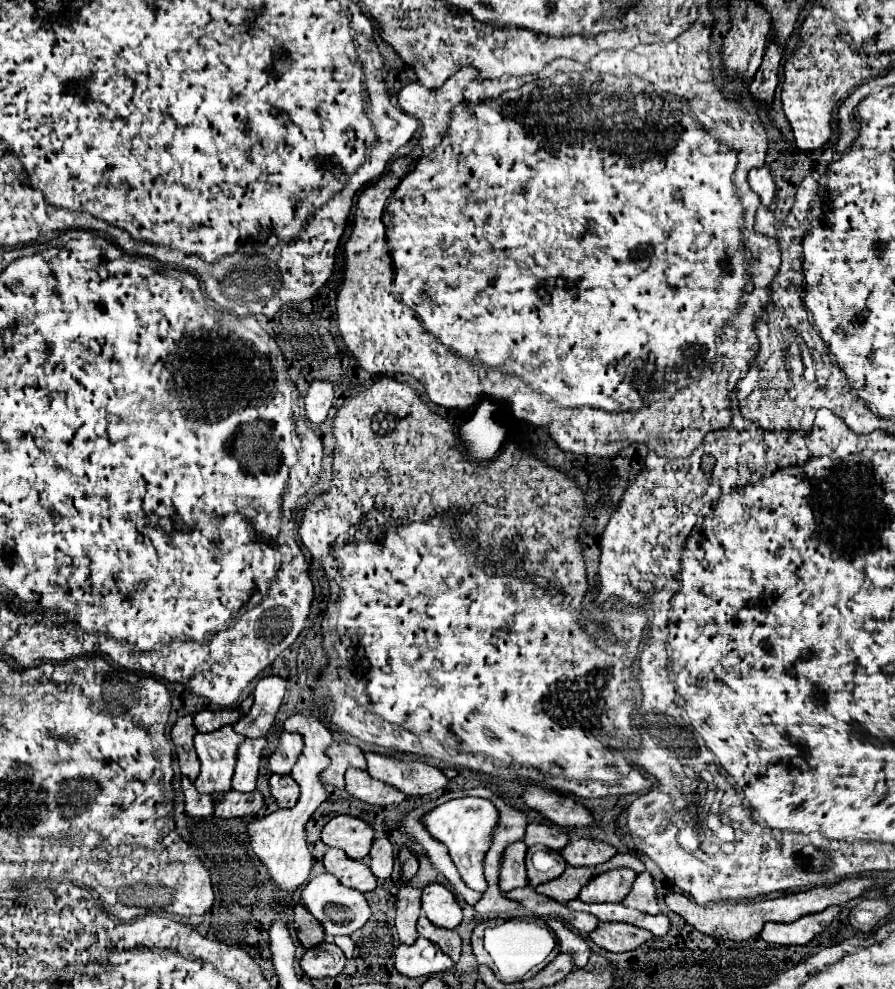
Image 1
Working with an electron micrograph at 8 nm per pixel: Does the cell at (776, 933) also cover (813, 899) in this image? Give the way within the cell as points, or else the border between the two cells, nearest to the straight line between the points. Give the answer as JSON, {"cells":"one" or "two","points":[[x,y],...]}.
{"cells":"two","points":[[758,937],[760,930],[768,922],[792,923],[794,920],[808,916],[808,914],[823,912],[826,908],[833,905],[841,907]]}

